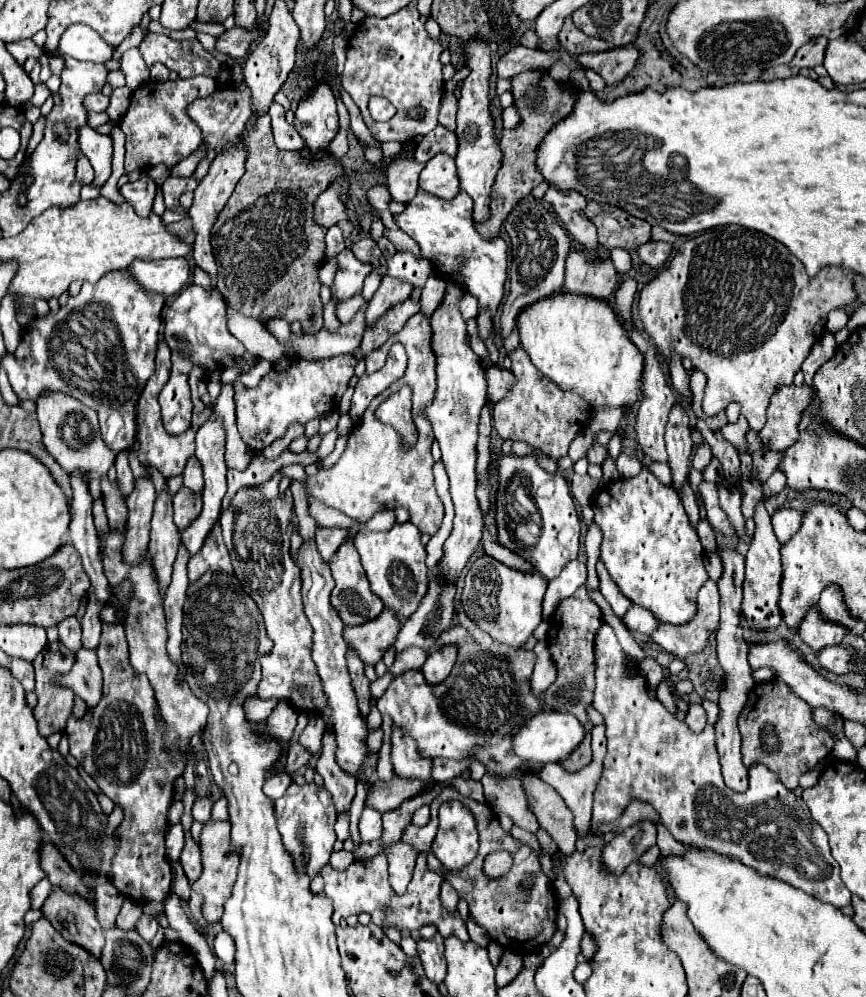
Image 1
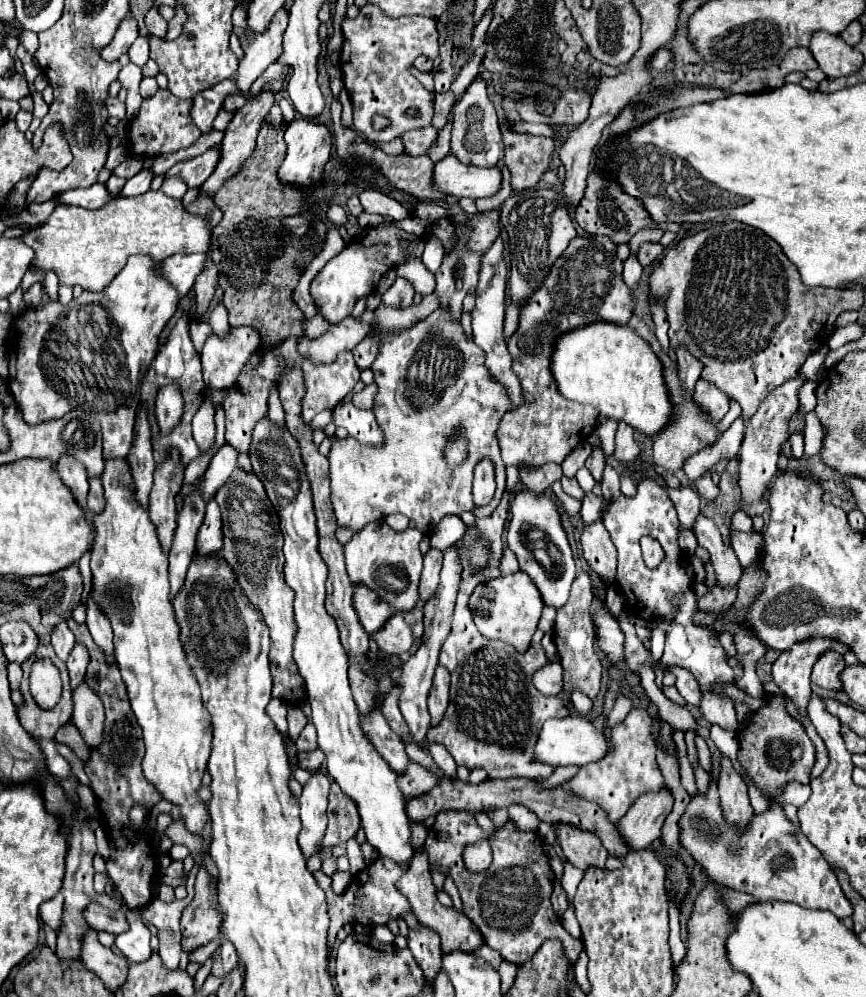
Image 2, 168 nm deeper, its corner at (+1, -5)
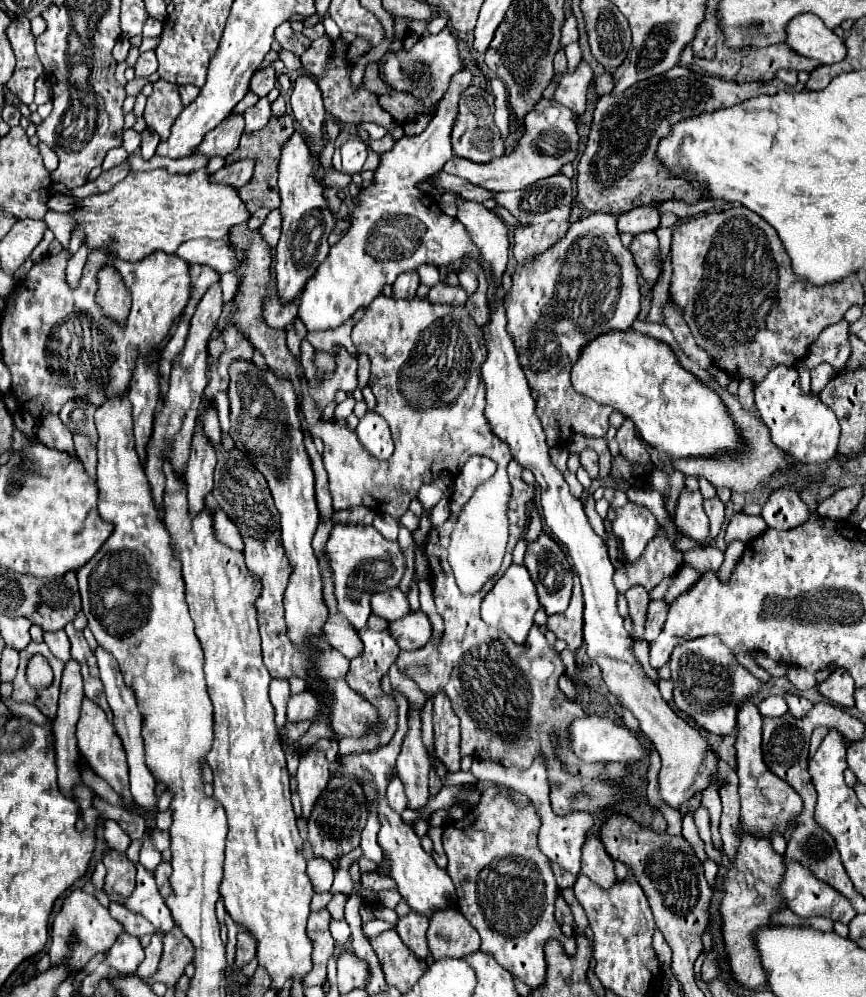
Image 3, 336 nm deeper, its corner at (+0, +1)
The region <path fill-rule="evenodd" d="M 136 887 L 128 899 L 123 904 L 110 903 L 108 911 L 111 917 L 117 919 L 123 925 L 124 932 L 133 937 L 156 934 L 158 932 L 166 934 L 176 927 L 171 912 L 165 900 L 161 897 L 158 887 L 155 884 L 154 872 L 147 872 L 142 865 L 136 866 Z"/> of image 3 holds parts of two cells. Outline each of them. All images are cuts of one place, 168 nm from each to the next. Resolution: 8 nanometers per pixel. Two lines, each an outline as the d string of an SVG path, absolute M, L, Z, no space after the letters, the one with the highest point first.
M137 865L136 871L136 887L122 905L148 919L157 933L169 933L176 927L176 923L158 891L154 872L147 872L142 865Z
M110 903L108 911L111 917L117 919L123 925L124 932L133 937L156 934L153 925L140 913L134 913L131 908L124 907L122 904Z

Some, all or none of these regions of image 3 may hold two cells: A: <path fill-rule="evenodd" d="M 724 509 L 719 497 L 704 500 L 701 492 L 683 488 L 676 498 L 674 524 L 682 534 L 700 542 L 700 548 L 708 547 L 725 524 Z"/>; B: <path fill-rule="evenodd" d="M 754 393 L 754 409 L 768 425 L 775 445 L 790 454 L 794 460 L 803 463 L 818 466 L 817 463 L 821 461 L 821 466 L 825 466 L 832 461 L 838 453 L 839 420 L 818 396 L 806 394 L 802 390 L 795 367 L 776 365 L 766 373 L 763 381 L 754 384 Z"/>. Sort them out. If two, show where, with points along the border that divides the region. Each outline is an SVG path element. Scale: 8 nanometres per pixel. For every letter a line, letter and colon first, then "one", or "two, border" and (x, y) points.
A: two, border (704, 500), (702, 507), (707, 517), (709, 531), (700, 542)
B: one

